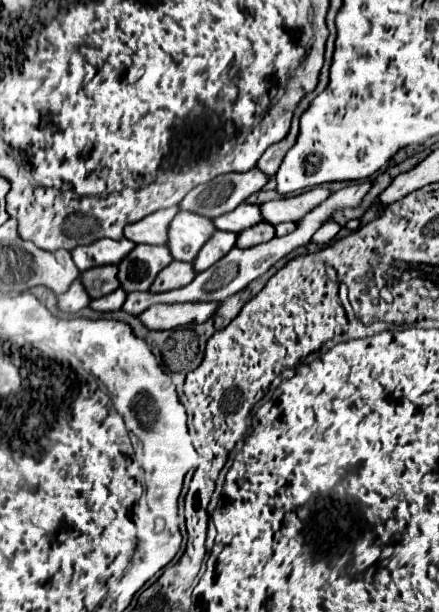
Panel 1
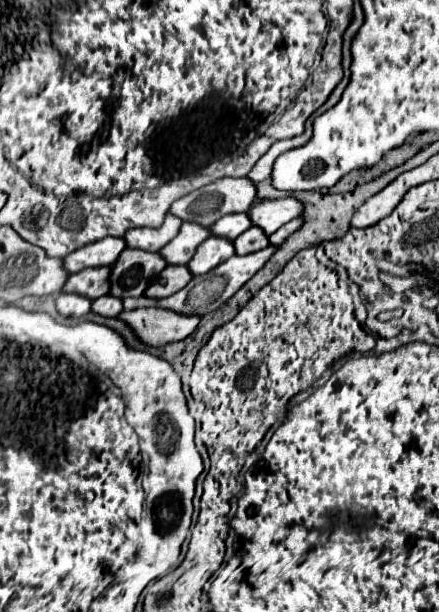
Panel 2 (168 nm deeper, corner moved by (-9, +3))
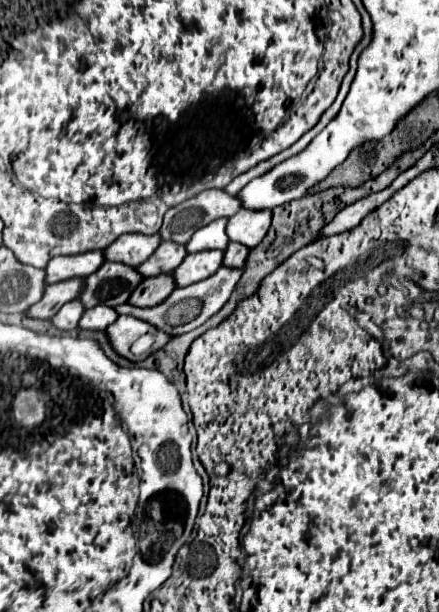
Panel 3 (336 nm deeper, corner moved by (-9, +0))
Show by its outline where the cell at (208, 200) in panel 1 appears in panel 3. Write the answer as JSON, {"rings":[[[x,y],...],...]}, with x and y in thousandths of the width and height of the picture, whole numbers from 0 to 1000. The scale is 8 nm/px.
{"rings":[[[467,310],[403,337],[394,337],[371,359],[362,376],[371,392],[394,392],[408,399],[426,399],[444,376],[481,366],[494,356],[522,356],[544,346],[549,327],[540,320],[522,320],[513,310]]]}

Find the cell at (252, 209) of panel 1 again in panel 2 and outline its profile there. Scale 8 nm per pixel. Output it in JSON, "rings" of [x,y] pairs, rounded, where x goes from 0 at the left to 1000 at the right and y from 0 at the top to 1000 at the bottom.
{"rings":[[[535,348],[535,351],[513,351],[499,361],[490,361],[485,368],[476,368],[476,381],[485,387],[513,387],[522,394],[531,394],[540,384],[549,384],[558,374],[572,371],[572,361],[563,355],[563,348]]]}

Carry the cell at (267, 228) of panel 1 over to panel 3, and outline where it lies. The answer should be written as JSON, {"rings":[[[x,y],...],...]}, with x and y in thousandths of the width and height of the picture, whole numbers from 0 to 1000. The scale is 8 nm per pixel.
{"rings":[[[526,395],[513,408],[513,422],[508,422],[508,435],[522,438],[554,438],[558,435],[558,418],[567,418],[567,405],[558,405],[558,399],[535,399]]]}

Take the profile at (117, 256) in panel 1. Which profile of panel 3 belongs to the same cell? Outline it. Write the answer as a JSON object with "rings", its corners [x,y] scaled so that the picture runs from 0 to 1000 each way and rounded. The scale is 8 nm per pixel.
{"rings":[[[235,408],[189,412],[185,418],[130,418],[107,431],[107,464],[203,451],[221,444],[221,438],[230,438],[235,428],[239,428]]]}

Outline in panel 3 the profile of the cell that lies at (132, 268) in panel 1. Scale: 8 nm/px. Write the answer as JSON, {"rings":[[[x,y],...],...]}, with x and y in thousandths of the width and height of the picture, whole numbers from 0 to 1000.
{"rings":[[[239,428],[221,444],[194,454],[194,471],[185,477],[185,493],[194,503],[212,503],[221,497],[271,500],[294,490],[303,471],[321,464],[326,451],[312,438],[267,428]]]}

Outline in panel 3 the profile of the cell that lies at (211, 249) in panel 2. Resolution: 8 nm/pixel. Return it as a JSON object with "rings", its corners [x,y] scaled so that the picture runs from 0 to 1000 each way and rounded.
{"rings":[[[462,408],[462,412],[426,415],[412,438],[394,444],[403,467],[431,467],[490,448],[494,438],[503,438],[508,431],[508,415],[513,415],[508,408]]]}

